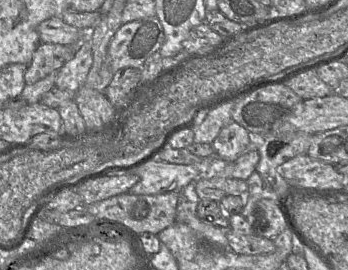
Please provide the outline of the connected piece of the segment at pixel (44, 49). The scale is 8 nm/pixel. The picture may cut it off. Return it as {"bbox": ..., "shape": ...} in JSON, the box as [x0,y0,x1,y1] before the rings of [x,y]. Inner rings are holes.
{"bbox":[24,43,74,85],"shape":[[[40,43],[24,73],[26,85],[31,85],[59,70],[74,57],[72,46]]]}

